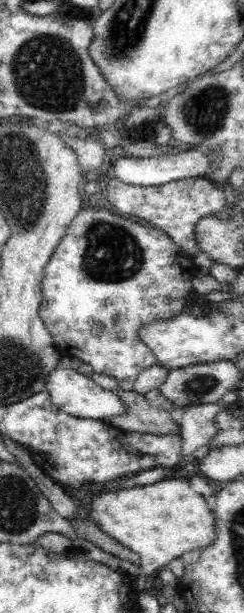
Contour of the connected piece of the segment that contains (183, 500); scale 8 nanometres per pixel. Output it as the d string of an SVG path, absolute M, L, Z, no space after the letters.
M187 478L163 479L153 485L133 487L133 489L121 488L121 491L115 491L109 487L108 491L103 489L99 491L98 495L92 496L85 511L92 521L101 528L103 534L113 537L113 540L138 554L143 569L140 569L141 579L133 584L133 587L139 585L137 589L147 590L145 577L157 574L170 561L182 558L184 554L211 546L217 536L217 530L215 530L217 526L213 521L215 513L207 508L207 503L203 501L201 494L191 491Z

